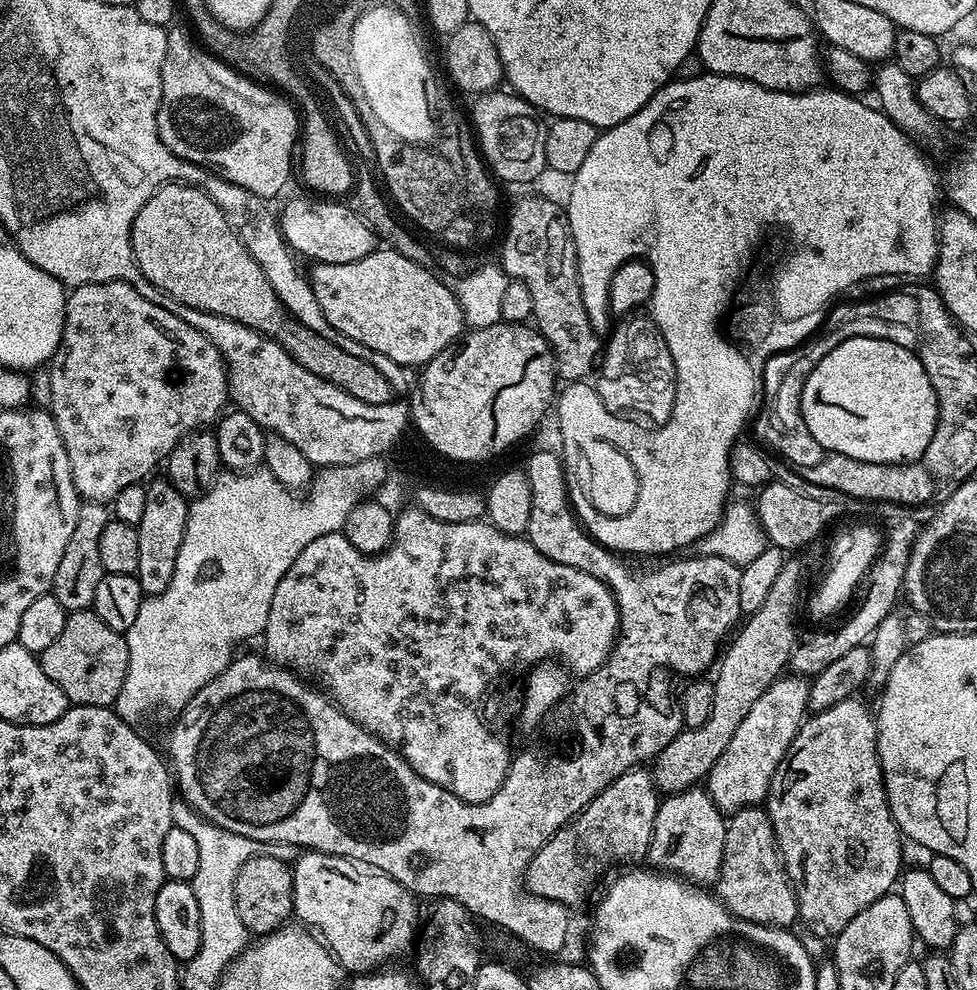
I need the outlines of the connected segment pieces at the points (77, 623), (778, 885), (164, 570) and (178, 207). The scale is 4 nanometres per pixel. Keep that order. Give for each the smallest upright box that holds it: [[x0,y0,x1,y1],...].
[[38,610,128,708],[714,806,798,929],[134,479,189,597],[131,184,393,403]]

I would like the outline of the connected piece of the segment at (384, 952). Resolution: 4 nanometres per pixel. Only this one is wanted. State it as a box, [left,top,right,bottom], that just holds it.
[291,850,422,974]

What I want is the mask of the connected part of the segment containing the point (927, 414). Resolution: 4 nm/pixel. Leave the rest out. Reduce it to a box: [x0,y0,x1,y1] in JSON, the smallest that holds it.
[802,337,939,464]

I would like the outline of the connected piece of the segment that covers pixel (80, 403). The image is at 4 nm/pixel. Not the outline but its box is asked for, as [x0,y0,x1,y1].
[48,280,230,505]

